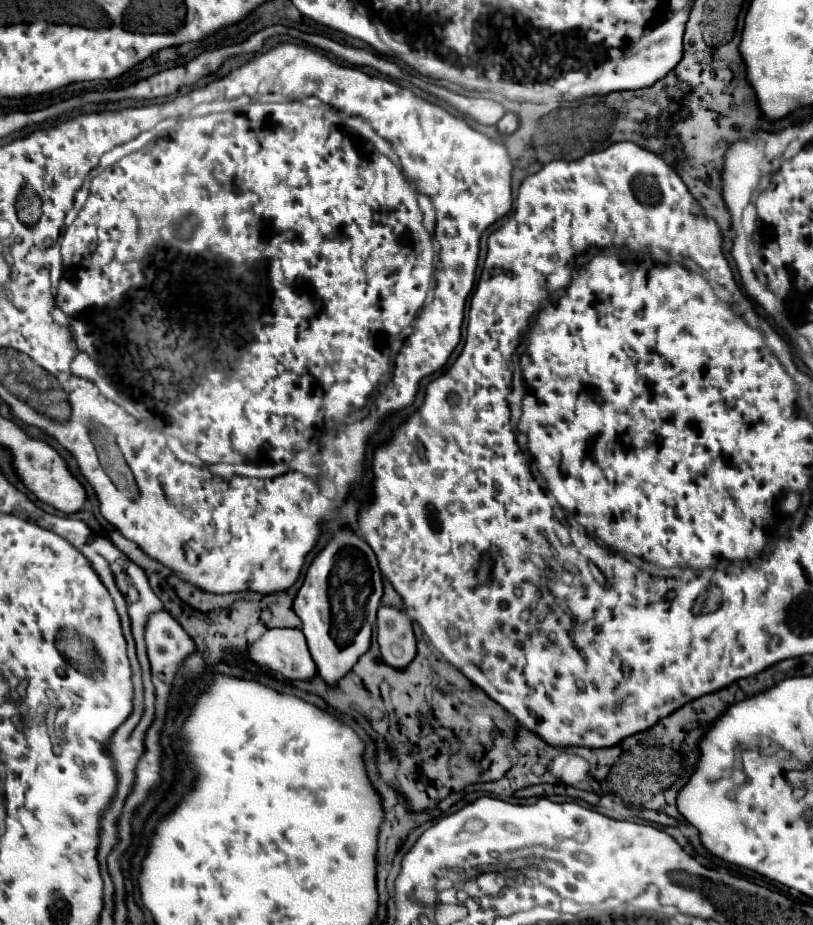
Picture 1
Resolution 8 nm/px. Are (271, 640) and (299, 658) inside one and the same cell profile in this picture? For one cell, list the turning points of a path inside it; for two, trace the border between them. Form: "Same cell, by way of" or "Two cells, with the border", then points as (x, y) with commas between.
Same cell, by way of (293, 654)

